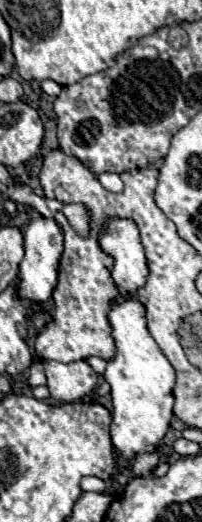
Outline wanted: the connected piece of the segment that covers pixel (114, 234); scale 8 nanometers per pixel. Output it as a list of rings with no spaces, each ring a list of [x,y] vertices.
[[[111,220],[101,232],[101,248],[115,258],[113,278],[123,296],[131,296],[147,280],[147,260],[133,220]]]

